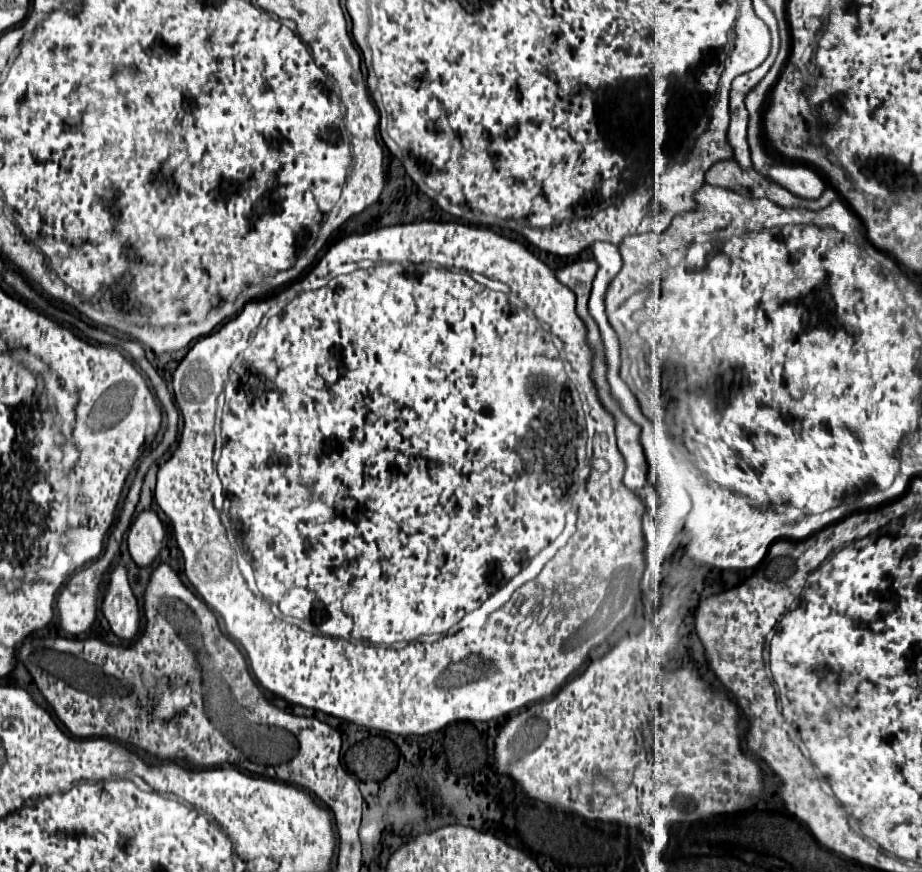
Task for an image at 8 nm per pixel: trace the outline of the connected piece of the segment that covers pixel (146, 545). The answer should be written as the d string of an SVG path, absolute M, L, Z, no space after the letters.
M140 512L128 532L128 550L136 566L152 566L162 550L164 526L154 512Z

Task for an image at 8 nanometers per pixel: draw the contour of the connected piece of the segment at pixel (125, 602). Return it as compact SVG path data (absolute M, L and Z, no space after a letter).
M116 566L110 574L110 584L102 600L102 612L110 622L112 632L122 640L134 640L140 632L140 608L130 590L126 568Z

